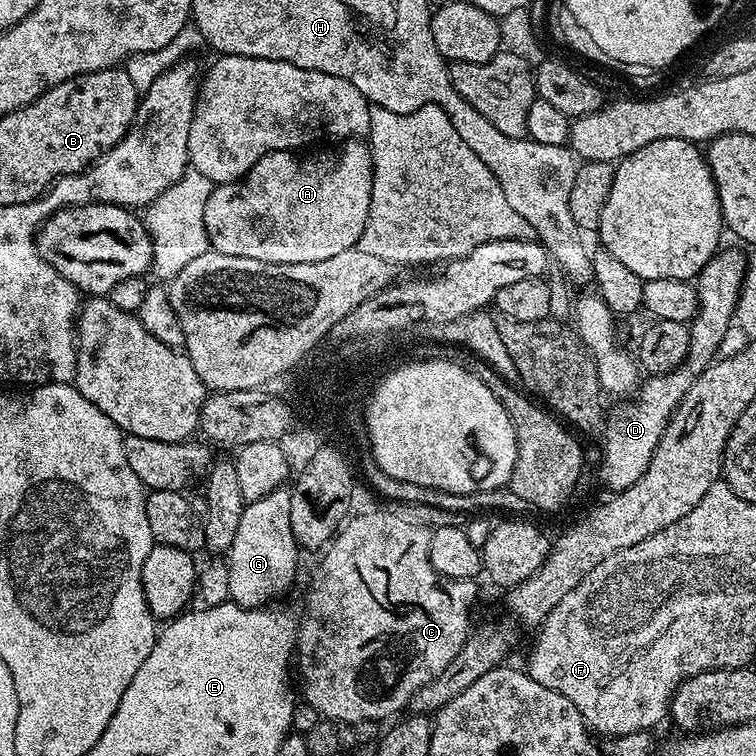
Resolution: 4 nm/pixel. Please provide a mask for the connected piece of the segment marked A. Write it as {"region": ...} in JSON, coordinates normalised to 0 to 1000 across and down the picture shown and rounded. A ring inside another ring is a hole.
{"region":[[[462,183],[443,192],[446,196],[439,196],[435,201],[423,201],[419,206],[402,206],[407,204],[393,204],[390,200],[384,201],[358,201],[347,209],[341,209],[341,214],[336,214],[336,220],[323,231],[321,238],[311,238],[307,243],[287,243],[280,250],[278,262],[272,262],[272,310],[279,332],[292,333],[294,336],[310,336],[315,341],[341,341],[341,347],[357,347],[358,349],[398,349],[399,347],[426,347],[426,341],[442,341],[442,336],[452,336],[452,331],[463,331],[472,327],[476,320],[476,311],[484,299],[484,288],[489,283],[489,262],[492,261],[492,247],[495,246],[495,214],[492,213],[491,194],[480,184]]]}

